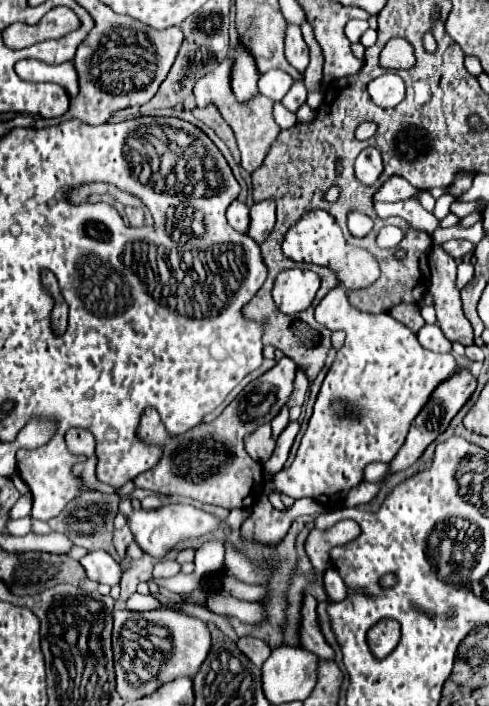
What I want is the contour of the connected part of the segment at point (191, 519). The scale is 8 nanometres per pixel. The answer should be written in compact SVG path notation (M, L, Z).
M122 486L120 488L120 512L124 512L128 516L130 530L134 534L136 542L140 544L140 548L158 560L164 558L180 540L194 538L194 536L200 536L206 532L214 532L220 526L218 518L214 518L212 514L206 514L200 508L190 506L190 504L168 504L168 506L162 506L156 510L132 510L128 496L130 496L130 486Z

